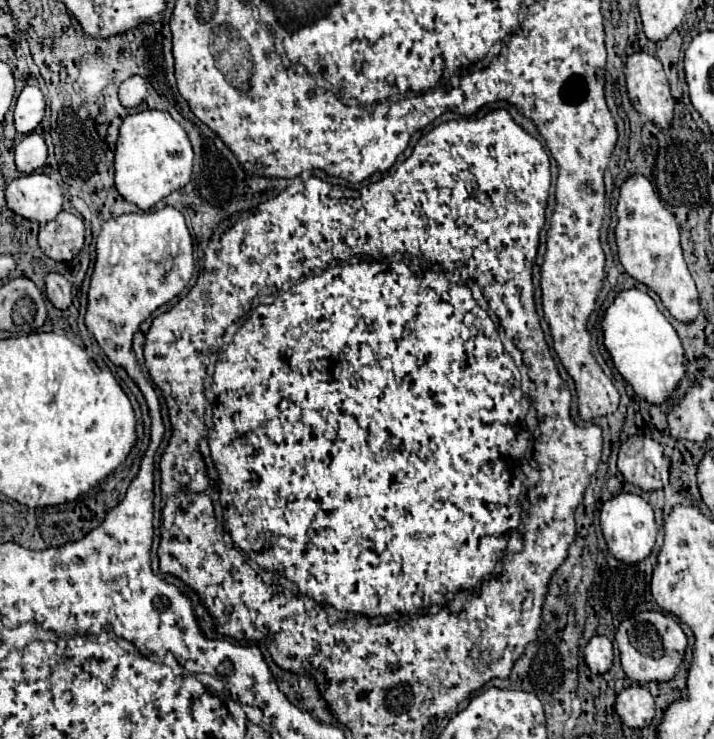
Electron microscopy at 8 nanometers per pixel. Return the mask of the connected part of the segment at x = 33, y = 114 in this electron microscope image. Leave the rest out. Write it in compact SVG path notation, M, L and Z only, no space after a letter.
M25 87L15 105L15 129L23 135L31 133L45 115L45 99L39 87Z

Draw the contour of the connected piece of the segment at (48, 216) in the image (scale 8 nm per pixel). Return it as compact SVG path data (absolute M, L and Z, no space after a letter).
M31 173L13 179L5 189L5 199L13 213L37 223L47 223L55 219L63 207L63 189L55 179Z

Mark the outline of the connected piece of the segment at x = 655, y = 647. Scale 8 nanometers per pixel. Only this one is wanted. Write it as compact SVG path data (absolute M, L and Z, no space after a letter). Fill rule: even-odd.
M641 611L621 621L615 633L615 641L619 647L623 671L637 683L673 679L687 649L687 637L679 627L677 619L669 613L659 613L659 611Z

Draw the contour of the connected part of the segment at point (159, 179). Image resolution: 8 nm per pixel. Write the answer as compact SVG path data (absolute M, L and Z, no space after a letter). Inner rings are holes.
M139 111L123 121L114 159L115 187L123 199L135 203L139 209L151 209L191 179L192 167L191 141L167 111Z

